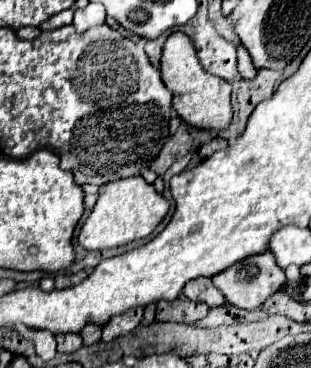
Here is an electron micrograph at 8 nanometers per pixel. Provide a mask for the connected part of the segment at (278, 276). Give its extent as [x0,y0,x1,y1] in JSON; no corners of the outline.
[212,251,286,309]

